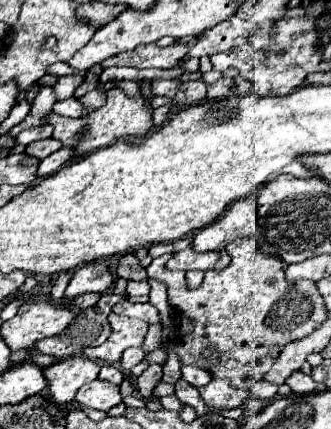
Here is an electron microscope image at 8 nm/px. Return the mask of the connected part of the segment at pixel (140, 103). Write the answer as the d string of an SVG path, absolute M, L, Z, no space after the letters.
M111 88L107 92L107 104L103 108L95 110L93 114L89 114L85 118L63 118L57 114L51 114L47 120L49 120L49 124L53 124L53 138L63 140L63 144L75 146L73 160L79 160L87 152L105 148L121 138L123 140L141 140L153 128L151 114L153 114L153 108L149 106L149 100L143 94L127 96L121 88Z

